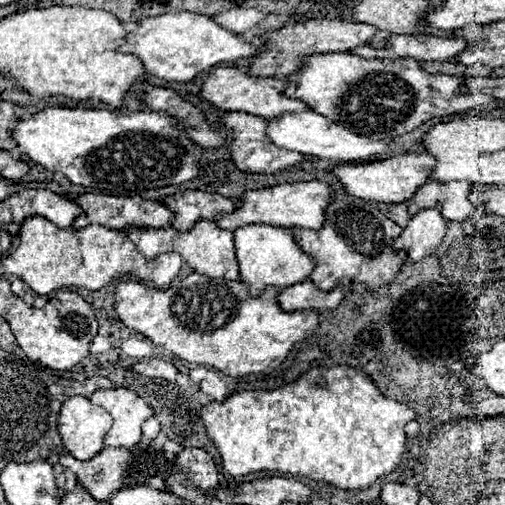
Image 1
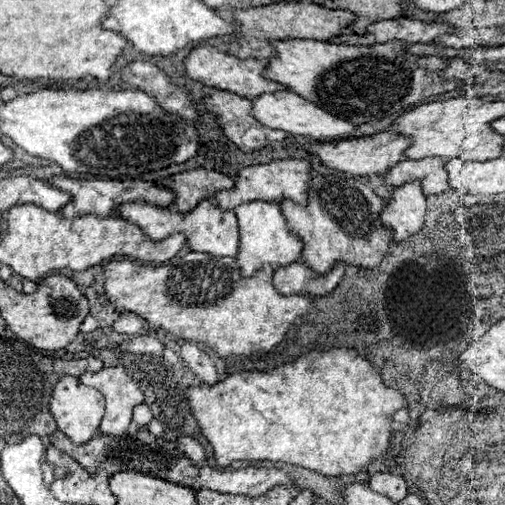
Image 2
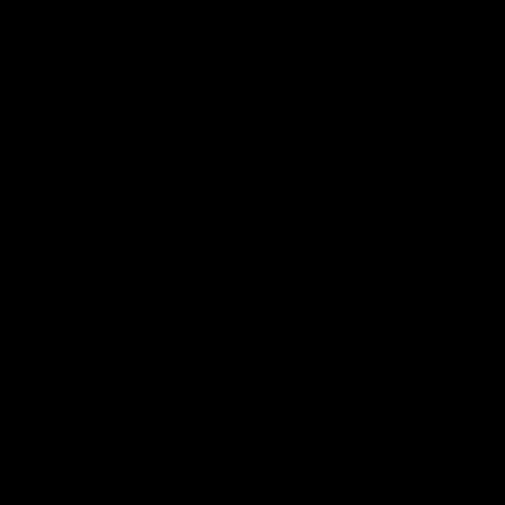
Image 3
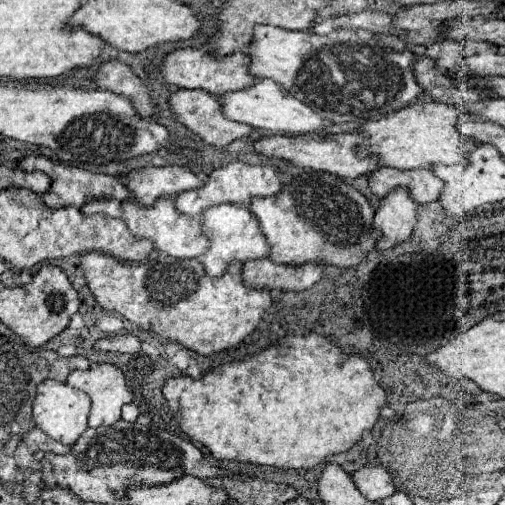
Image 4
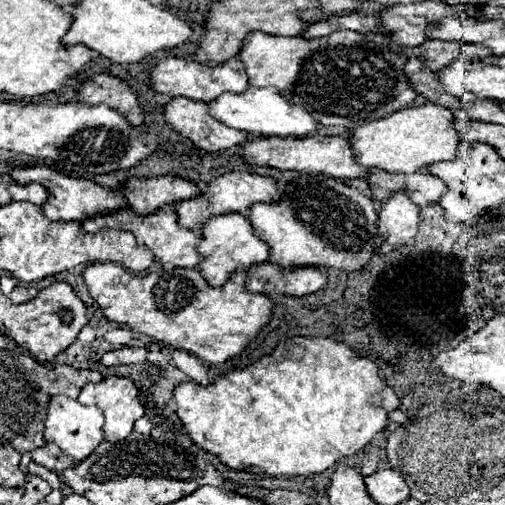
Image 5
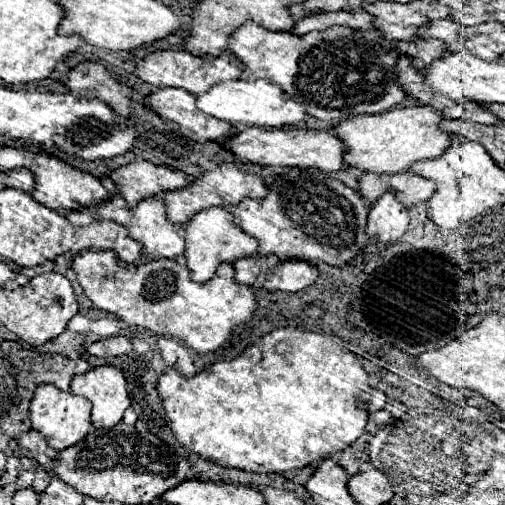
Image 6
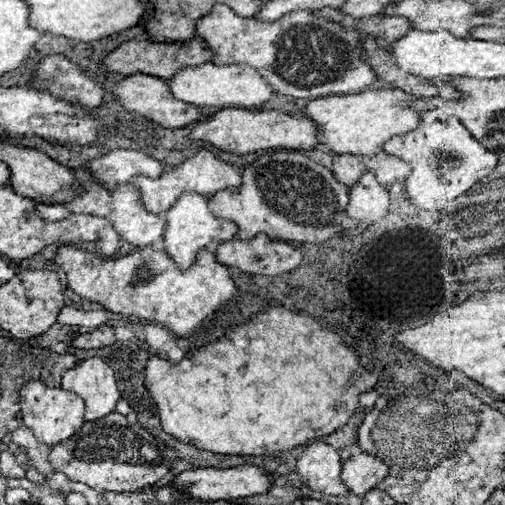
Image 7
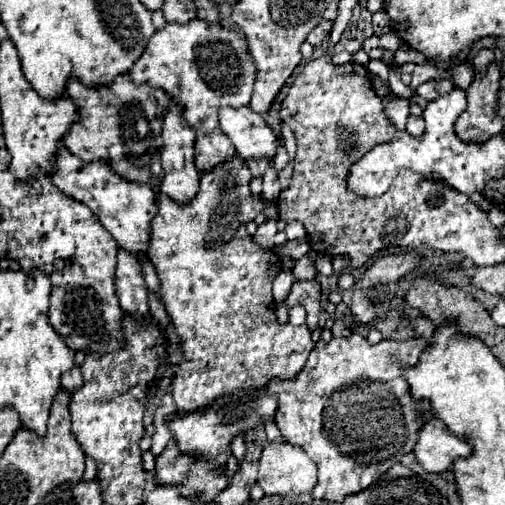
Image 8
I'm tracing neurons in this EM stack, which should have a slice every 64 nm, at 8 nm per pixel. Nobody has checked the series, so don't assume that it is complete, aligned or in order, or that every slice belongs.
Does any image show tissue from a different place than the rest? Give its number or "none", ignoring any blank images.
8

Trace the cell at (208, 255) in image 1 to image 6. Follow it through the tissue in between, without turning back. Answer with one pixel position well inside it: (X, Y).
(147, 222)

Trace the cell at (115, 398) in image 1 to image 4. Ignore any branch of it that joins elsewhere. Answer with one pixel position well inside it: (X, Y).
(106, 385)

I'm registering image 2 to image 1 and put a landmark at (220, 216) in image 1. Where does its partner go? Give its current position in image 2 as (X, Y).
(226, 194)

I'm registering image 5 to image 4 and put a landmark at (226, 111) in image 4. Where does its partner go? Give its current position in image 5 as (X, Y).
(229, 118)

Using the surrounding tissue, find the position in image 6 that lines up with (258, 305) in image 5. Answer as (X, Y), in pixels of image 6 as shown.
(249, 298)

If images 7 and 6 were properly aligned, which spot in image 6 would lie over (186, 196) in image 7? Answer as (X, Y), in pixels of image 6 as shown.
(203, 209)

